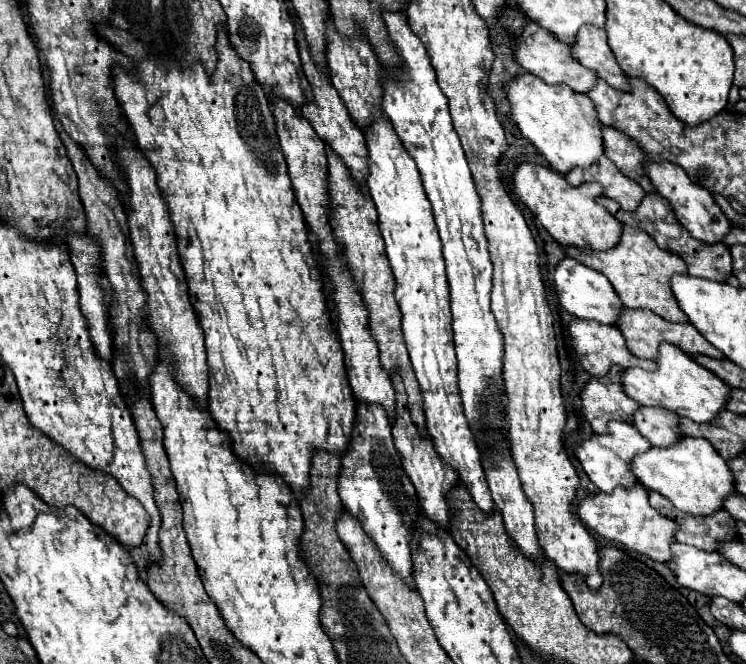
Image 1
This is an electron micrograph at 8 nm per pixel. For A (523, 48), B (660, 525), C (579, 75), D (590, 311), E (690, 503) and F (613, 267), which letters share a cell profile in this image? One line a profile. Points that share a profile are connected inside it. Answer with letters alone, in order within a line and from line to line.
A C
B
D
E
F

